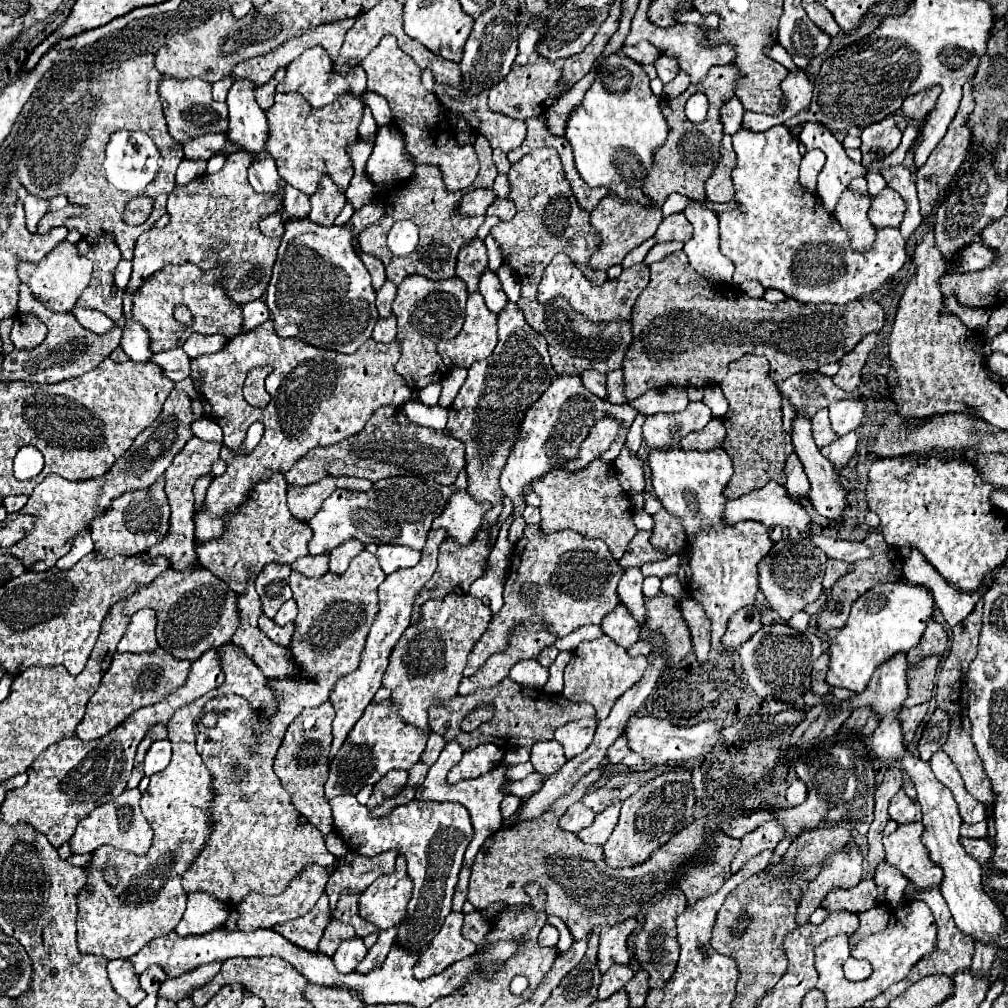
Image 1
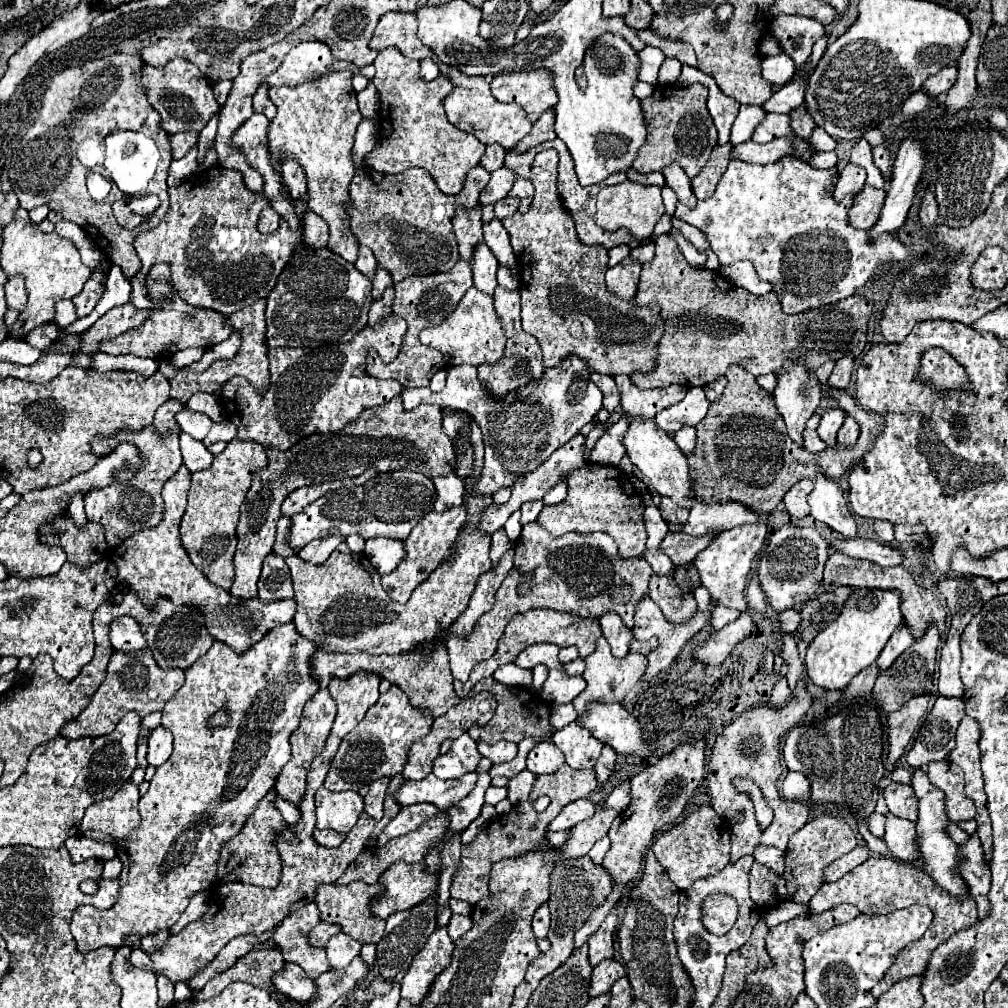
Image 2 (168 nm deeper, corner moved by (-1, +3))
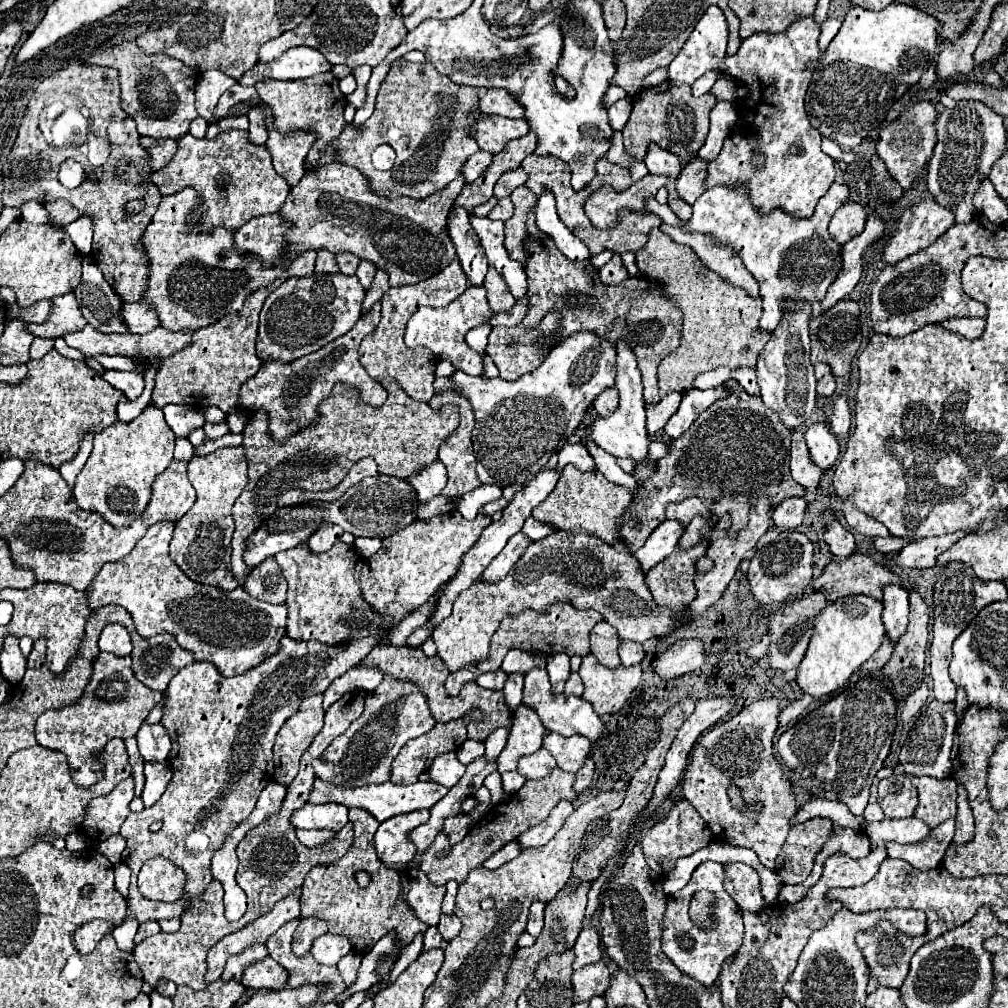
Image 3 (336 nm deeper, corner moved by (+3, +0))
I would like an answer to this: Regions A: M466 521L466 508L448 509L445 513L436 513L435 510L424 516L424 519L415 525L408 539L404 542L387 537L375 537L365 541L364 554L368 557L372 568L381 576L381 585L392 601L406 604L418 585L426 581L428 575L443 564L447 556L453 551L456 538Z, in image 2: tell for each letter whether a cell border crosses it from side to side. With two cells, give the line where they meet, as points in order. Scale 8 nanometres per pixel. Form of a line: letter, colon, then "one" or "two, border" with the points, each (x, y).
A: two, border (403, 542), (406, 556), (390, 572), (381, 576)

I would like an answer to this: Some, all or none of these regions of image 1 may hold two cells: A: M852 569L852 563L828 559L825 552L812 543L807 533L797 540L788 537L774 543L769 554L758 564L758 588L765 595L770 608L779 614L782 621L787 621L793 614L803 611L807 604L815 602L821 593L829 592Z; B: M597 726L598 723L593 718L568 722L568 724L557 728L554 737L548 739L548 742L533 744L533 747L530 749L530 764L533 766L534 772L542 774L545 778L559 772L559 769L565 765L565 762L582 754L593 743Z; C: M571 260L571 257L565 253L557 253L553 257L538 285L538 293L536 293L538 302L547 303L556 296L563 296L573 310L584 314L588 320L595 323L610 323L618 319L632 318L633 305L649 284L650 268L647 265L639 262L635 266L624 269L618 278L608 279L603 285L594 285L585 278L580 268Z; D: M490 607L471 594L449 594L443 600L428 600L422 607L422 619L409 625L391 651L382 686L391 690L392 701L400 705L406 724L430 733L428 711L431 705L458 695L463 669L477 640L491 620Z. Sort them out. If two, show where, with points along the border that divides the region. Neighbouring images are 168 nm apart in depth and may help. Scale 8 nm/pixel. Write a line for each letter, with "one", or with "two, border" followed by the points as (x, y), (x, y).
A: two, border (828, 559), (825, 562), (821, 580), (824, 591)
B: two, border (553, 737), (562, 747), (567, 761)
C: one
D: one

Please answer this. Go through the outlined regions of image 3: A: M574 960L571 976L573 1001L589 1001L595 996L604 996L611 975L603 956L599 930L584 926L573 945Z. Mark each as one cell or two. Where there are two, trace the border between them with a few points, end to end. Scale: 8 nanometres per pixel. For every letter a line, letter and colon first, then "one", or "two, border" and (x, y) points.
A: two, border (601, 959), (587, 964), (574, 970)

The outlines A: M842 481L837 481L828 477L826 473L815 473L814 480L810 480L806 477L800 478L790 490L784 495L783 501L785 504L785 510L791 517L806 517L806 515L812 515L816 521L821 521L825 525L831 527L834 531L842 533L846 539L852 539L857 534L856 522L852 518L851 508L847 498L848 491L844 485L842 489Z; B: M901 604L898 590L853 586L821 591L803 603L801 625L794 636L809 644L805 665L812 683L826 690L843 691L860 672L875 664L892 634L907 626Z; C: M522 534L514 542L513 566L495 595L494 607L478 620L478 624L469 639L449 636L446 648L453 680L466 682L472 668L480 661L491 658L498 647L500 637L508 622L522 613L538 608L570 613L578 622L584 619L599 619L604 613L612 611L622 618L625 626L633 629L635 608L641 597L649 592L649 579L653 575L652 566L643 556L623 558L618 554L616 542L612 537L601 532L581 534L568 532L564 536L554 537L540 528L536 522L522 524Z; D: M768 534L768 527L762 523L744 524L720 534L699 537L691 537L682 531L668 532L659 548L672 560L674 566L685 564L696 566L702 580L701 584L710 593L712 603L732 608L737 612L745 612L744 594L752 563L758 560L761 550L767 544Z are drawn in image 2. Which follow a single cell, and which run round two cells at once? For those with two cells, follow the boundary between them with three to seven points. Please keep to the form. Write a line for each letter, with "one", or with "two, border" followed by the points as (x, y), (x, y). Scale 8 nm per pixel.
A: two, border (813, 480), (812, 488), (806, 497), (810, 509), (809, 514)
B: two, border (855, 588), (847, 597), (838, 616), (809, 644)
C: one
D: two, border (715, 534), (708, 541), (708, 544), (693, 558), (692, 563)

